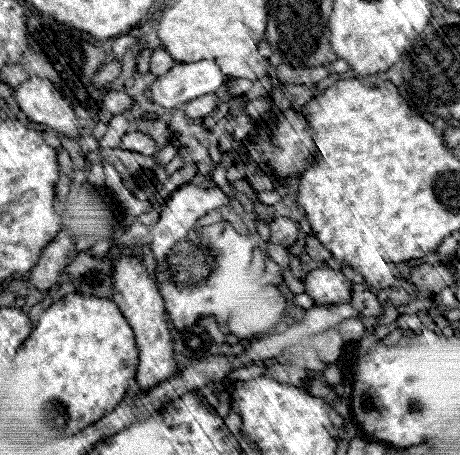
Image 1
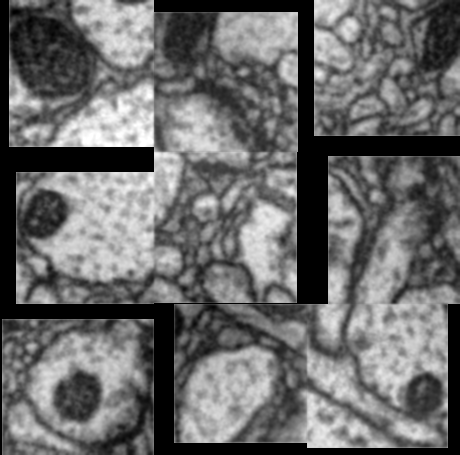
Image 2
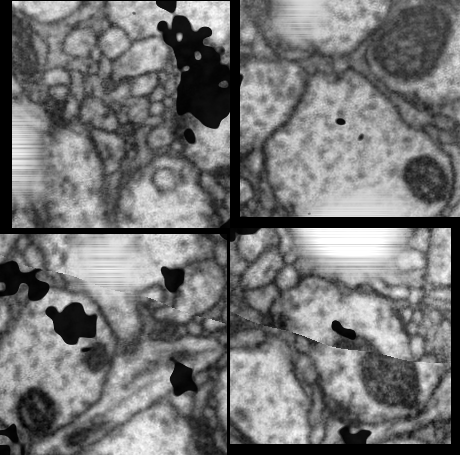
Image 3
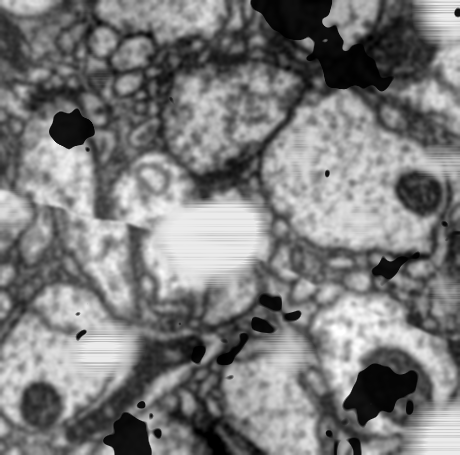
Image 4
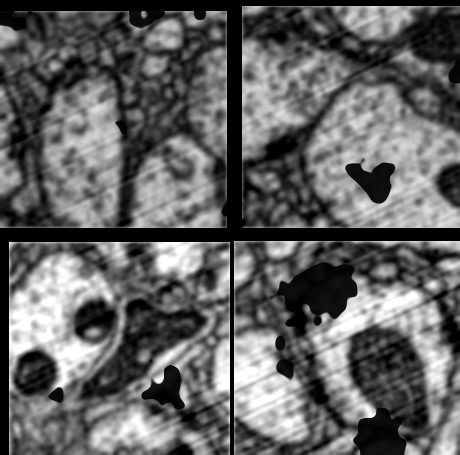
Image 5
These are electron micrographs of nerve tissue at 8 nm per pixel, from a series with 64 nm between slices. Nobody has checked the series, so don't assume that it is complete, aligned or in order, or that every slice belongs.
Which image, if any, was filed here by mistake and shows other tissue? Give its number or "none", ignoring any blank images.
none

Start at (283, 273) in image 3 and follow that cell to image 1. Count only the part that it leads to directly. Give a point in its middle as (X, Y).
(352, 330)

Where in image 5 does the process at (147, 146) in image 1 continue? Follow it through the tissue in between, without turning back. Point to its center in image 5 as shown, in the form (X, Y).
(130, 89)

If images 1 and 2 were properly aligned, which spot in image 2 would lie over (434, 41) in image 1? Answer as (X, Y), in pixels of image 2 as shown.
(64, 39)

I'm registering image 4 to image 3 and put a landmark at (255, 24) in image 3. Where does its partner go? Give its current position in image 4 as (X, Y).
(246, 35)

